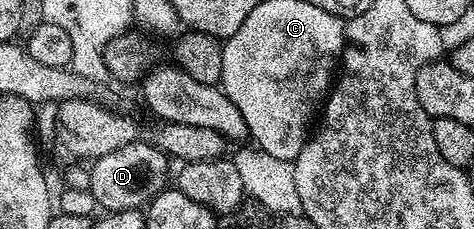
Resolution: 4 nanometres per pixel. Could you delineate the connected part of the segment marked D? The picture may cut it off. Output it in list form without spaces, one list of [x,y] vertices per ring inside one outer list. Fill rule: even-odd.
[[[139,139],[128,143],[124,147],[116,147],[116,151],[108,151],[108,155],[93,158],[90,170],[90,188],[89,191],[95,197],[95,203],[99,210],[106,213],[119,213],[120,211],[128,211],[129,209],[141,210],[149,205],[152,198],[163,189],[167,188],[169,179],[172,177],[172,169],[170,173],[171,162],[168,160],[162,150],[151,145],[149,140]]]

